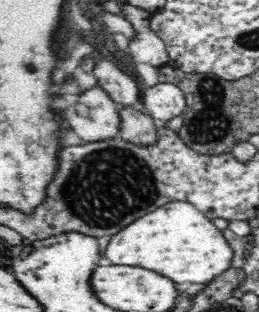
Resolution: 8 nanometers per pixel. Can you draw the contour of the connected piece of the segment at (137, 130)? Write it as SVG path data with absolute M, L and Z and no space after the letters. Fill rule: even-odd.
M141 106L119 107L119 133L125 142L137 146L152 146L158 140L157 122Z

